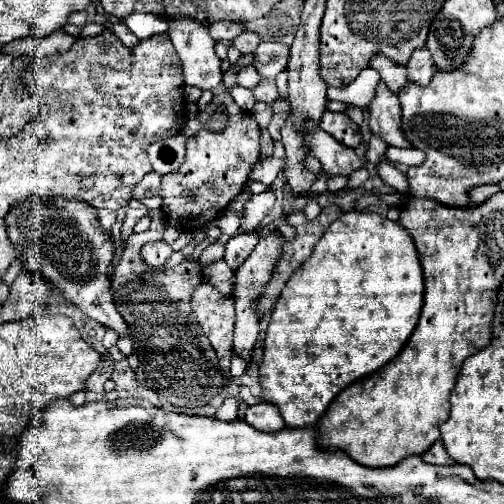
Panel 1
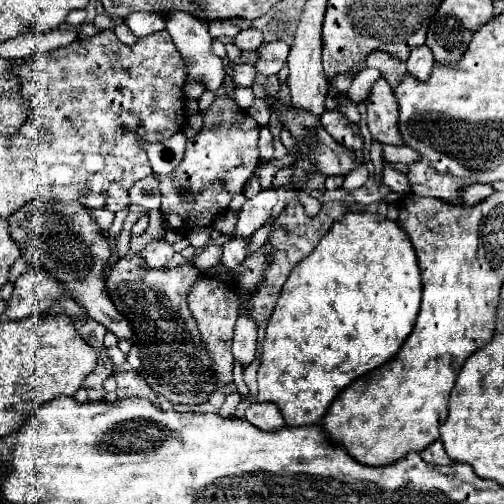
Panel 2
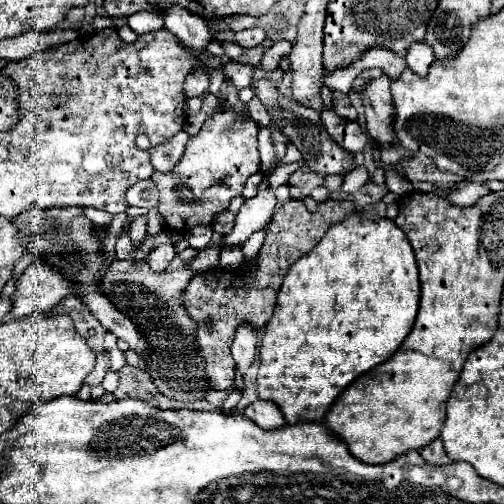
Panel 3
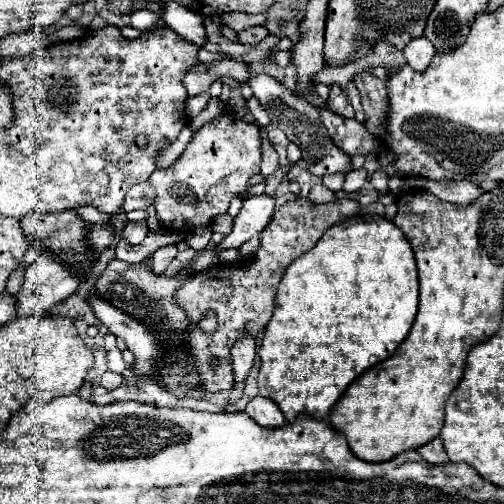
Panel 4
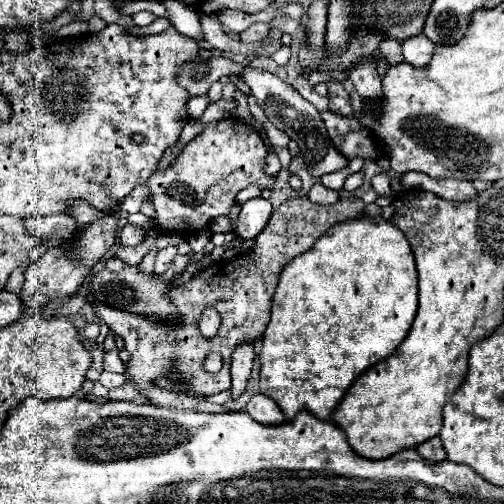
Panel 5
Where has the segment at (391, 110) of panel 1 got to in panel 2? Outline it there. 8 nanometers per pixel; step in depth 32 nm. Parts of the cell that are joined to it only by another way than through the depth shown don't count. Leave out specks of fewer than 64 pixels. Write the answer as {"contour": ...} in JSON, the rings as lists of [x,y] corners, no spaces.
{"contour":[[[380,78],[374,82],[364,104],[366,104],[366,114],[368,114],[368,130],[372,138],[382,144],[400,146],[402,138],[396,130],[398,104],[386,78]]]}

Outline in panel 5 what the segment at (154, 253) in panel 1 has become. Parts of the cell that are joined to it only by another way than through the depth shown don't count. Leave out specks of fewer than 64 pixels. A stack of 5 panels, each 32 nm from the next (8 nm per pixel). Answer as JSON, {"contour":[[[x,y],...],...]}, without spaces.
{"contour":[[[168,246],[168,248],[162,248],[158,250],[156,254],[156,268],[154,268],[154,274],[164,274],[168,268],[170,268],[170,262],[174,260],[174,256],[178,254],[178,248],[176,246]]]}

